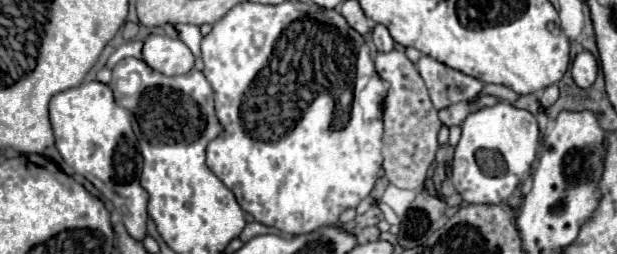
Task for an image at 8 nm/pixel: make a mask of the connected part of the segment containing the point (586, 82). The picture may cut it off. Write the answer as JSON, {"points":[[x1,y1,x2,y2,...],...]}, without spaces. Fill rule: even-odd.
{"points":[[581,52,577,54,577,58,571,64,571,74,577,86,581,88,589,88,593,86,595,78,597,78,597,60,591,52]]}

